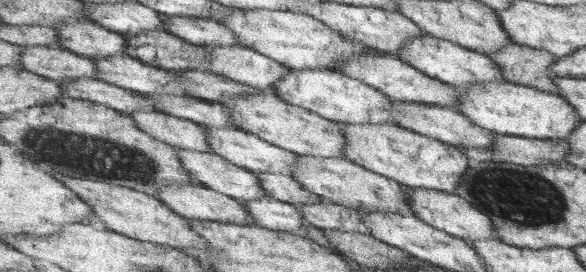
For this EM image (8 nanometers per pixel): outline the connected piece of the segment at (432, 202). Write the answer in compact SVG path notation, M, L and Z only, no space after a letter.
M407 188L409 200L412 206L412 213L427 224L439 228L444 232L452 233L454 236L467 239L470 242L474 240L492 240L498 238L497 232L493 227L492 220L478 208L474 208L468 200L456 193L446 191L436 191L426 188Z

